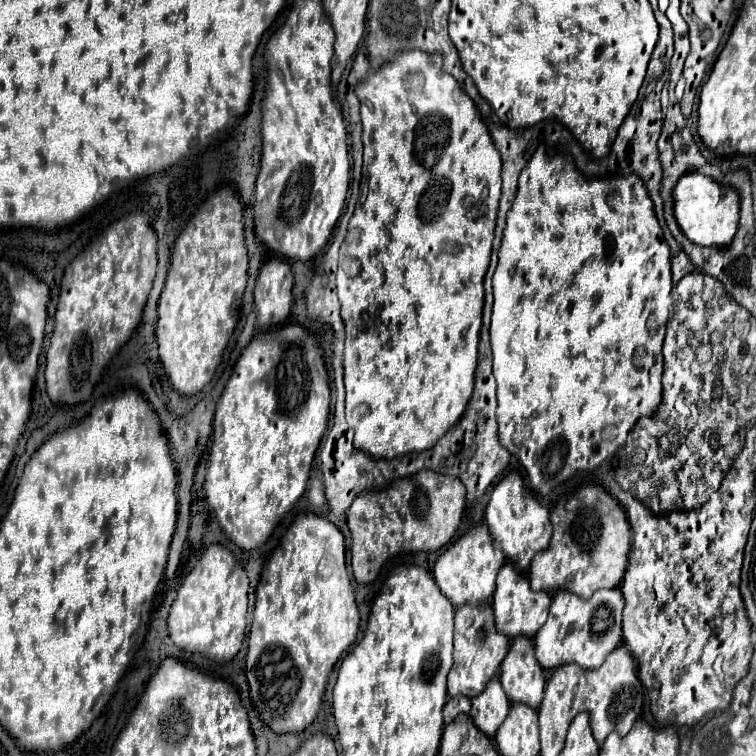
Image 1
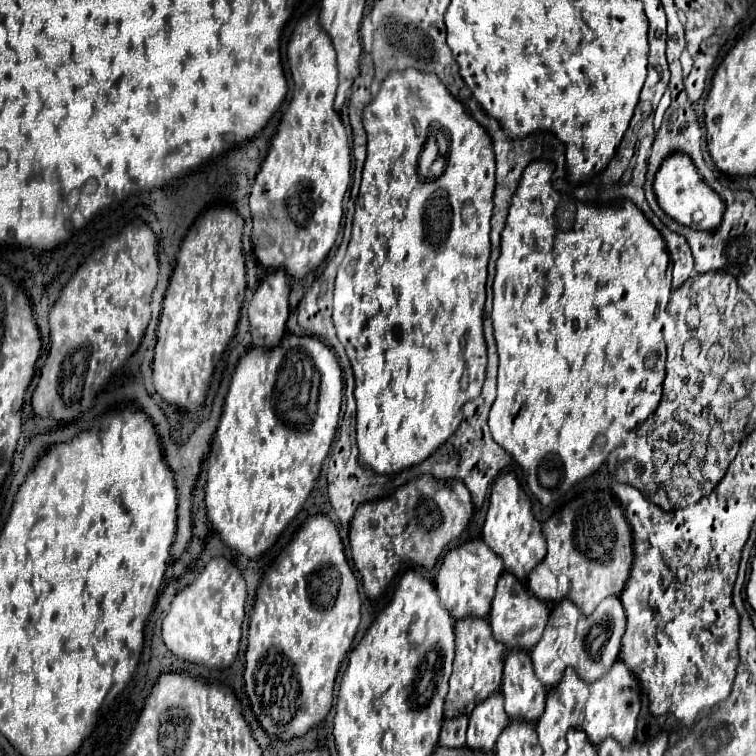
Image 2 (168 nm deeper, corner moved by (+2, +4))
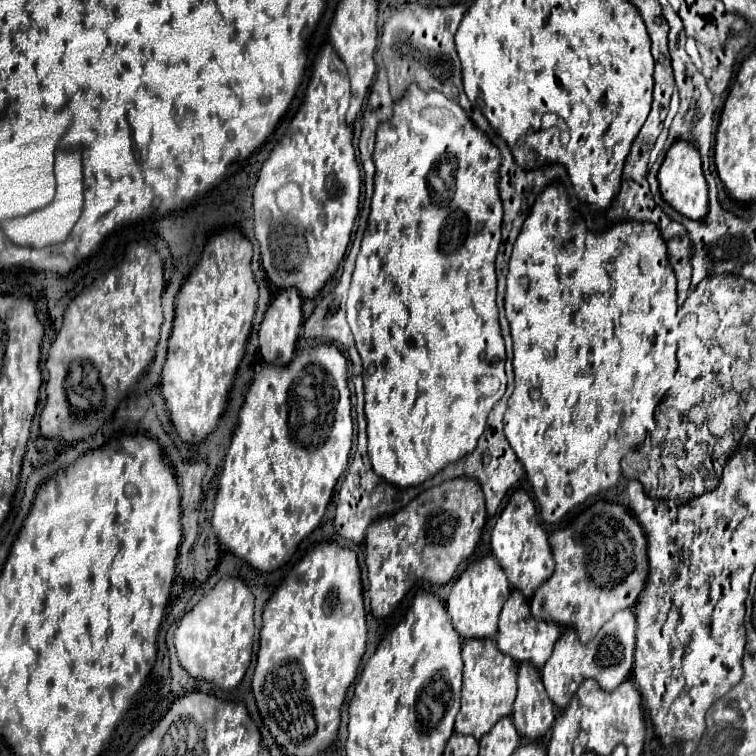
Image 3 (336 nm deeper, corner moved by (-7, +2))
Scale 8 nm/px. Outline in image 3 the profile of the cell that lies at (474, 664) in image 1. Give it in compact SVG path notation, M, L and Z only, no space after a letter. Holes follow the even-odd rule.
M470 639L462 645L464 659L464 685L462 685L462 705L456 717L456 731L464 735L474 735L482 739L498 719L508 717L512 711L512 703L516 699L516 673L518 665L512 663L508 655L498 651L494 641Z

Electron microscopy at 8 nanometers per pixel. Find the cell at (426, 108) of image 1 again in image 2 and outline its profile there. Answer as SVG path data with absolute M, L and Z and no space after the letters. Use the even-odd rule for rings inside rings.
M405 69L403 73L389 73L385 77L385 81L381 83L377 95L373 97L373 101L365 107L363 113L363 127L367 133L367 159L365 159L365 167L363 167L363 181L361 181L361 191L359 191L359 199L357 199L357 207L355 207L355 217L353 217L353 233L351 233L351 241L345 253L343 263L339 265L337 271L337 279L335 279L335 301L333 301L333 323L337 329L337 337L339 343L343 345L353 375L355 375L355 401L357 401L357 447L359 447L359 461L367 467L371 467L375 473L397 473L405 467L417 465L421 463L425 457L429 457L441 443L447 441L449 435L453 435L453 431L457 429L459 421L461 421L461 407L471 401L477 399L485 381L485 367L487 367L487 351L485 351L485 339L483 339L483 305L485 305L485 279L487 279L487 261L489 261L489 229L491 229L491 209L493 209L493 189L495 189L495 153L493 153L493 143L491 137L487 133L485 127L481 127L471 113L465 109L465 105L455 99L449 89L443 85L443 81L435 75L435 73L421 73L417 69Z

